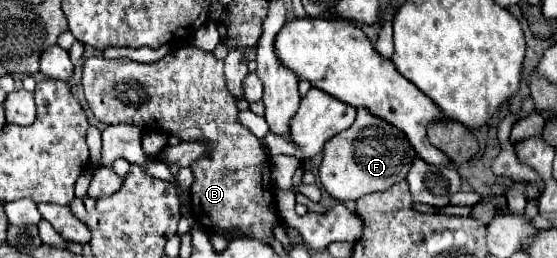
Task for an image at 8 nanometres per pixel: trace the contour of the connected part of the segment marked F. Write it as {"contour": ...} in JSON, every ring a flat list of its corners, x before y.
{"contour":[[358,108,352,128,332,136,324,144,320,182,324,190,340,202,358,200,372,192,384,192,396,182,404,180,414,158,414,148,398,128,384,122,382,118,372,116,366,112,366,108]]}

